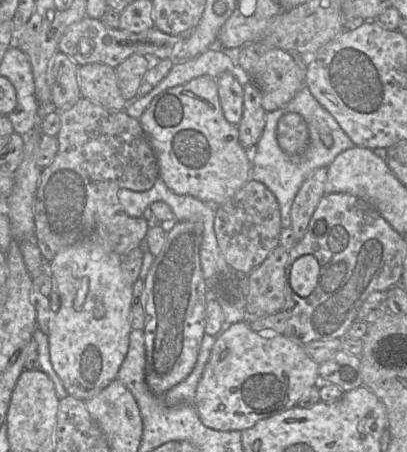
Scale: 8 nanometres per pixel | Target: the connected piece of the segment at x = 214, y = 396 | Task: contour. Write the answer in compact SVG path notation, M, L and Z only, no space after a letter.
M240 321L225 326L216 336L193 401L205 426L220 431L243 431L261 419L296 406L313 386L319 387L319 364L309 357L304 346L283 334L267 334L269 336L262 336L252 330L246 321Z

